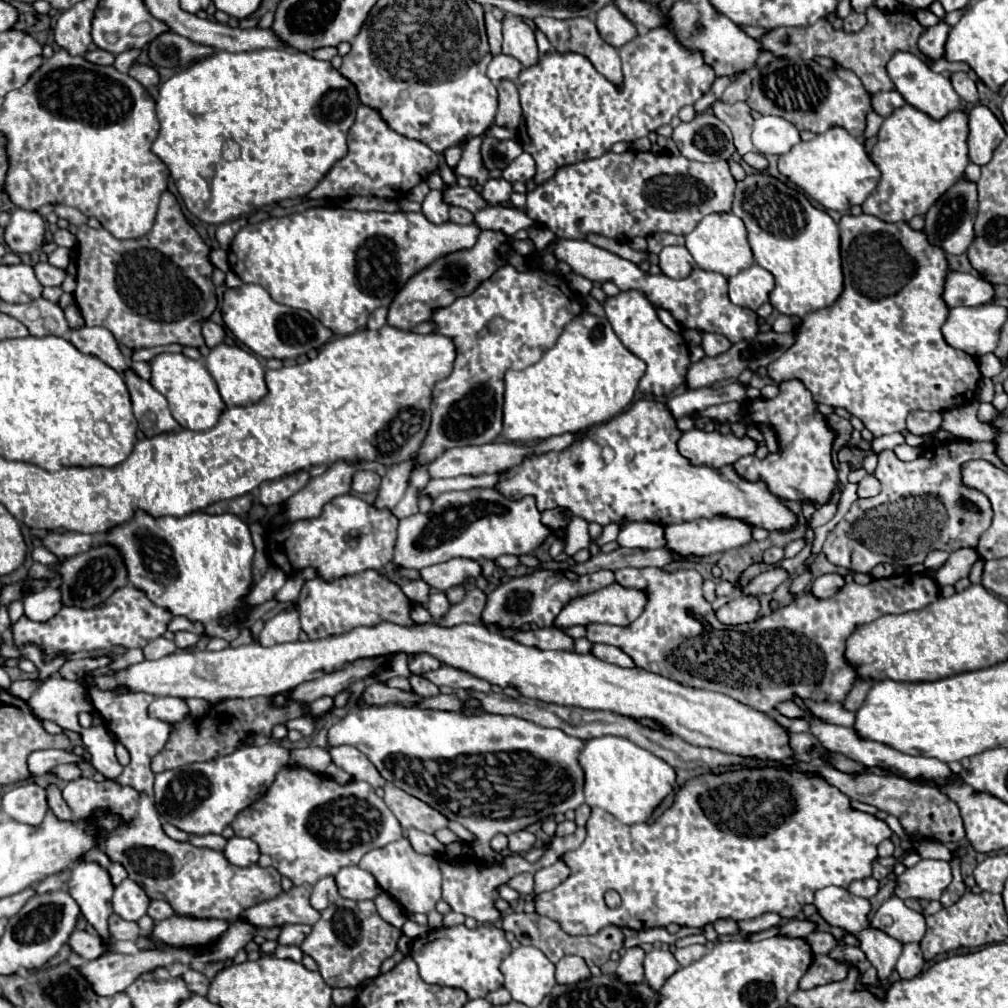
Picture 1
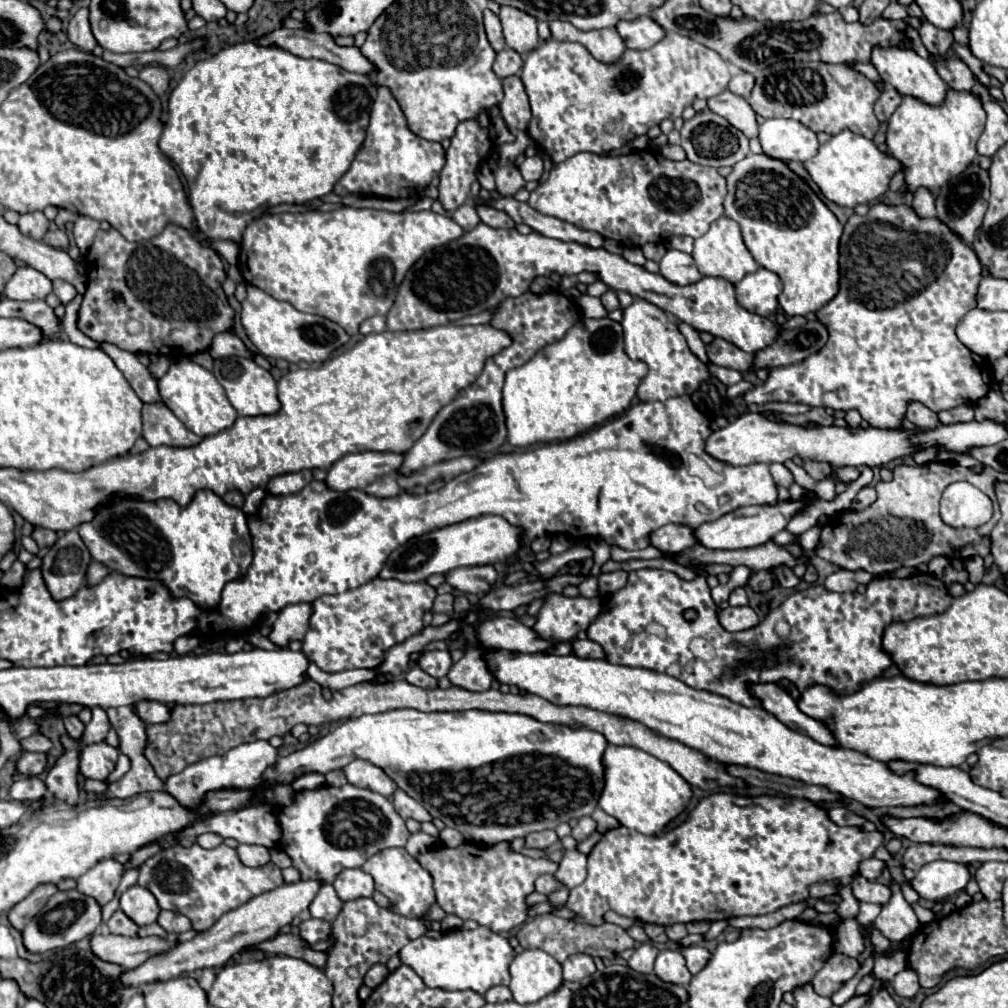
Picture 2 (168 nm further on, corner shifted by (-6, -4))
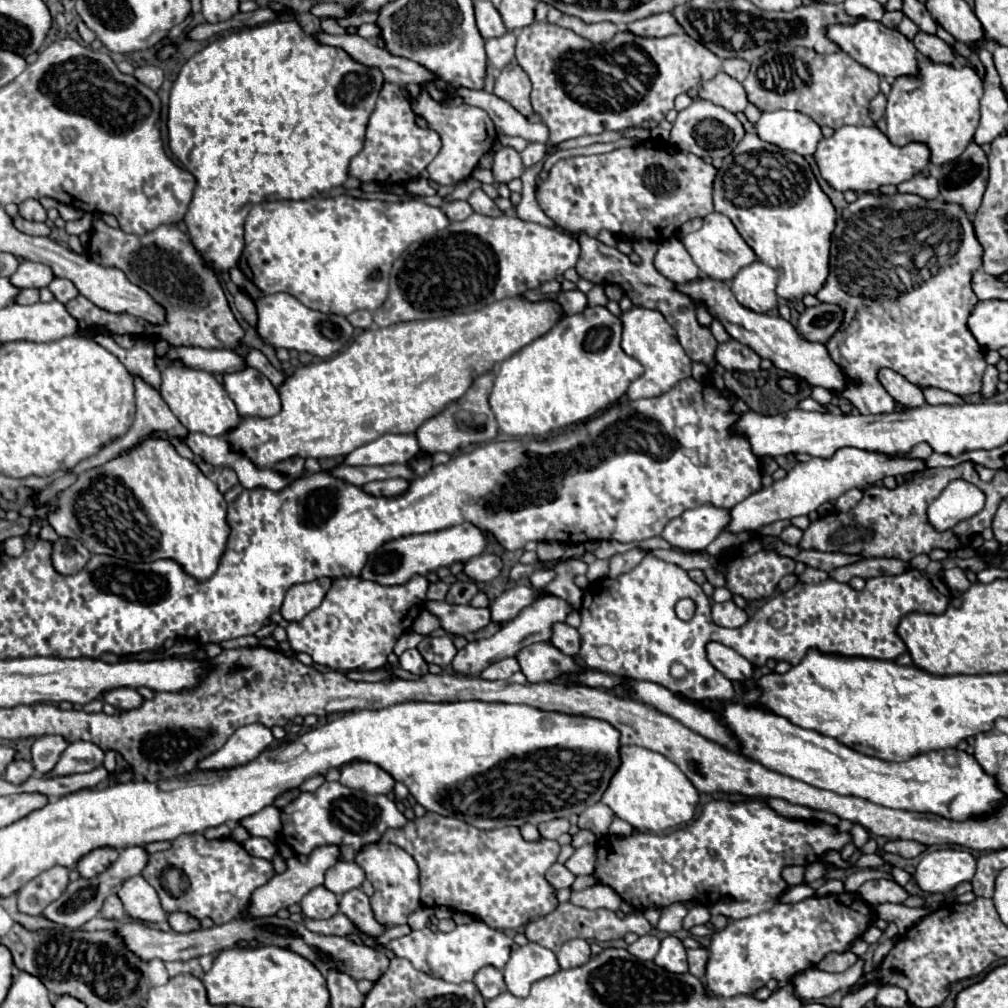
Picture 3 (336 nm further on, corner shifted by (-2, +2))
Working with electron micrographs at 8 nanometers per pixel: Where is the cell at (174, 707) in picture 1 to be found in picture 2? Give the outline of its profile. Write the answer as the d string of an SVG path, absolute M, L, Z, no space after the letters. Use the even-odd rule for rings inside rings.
M141 701L135 704L135 712L147 724L163 724L171 718L171 708L156 701Z

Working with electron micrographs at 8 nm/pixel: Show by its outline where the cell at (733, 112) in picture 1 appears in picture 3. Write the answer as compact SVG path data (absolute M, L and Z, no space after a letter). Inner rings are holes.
M719 72L711 80L699 82L697 84L697 94L699 94L699 98L711 100L717 106L723 106L723 108L731 110L733 114L743 112L745 106L747 106L747 96L745 96L743 86L735 78L727 76L725 72Z

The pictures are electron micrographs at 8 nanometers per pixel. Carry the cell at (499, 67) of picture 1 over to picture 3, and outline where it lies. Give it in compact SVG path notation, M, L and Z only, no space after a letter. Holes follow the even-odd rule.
M507 32L505 36L489 38L485 42L485 52L487 52L489 64L493 68L501 70L503 66L507 66L509 62L515 60L515 34Z

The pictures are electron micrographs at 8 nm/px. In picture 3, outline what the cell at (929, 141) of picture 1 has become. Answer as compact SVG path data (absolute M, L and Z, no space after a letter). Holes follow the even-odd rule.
M919 58L917 68L921 70L919 76L899 76L891 84L891 92L887 96L887 138L897 144L909 142L923 142L931 150L933 164L945 164L955 160L973 140L975 128L979 124L979 100L983 96L983 80L977 76L975 68L961 66L955 68L953 64L935 64L929 58Z

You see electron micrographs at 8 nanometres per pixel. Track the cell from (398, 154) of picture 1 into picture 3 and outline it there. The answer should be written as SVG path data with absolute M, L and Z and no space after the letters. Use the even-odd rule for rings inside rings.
M385 82L367 126L365 148L351 160L349 174L361 182L411 182L427 168L431 158L435 158L439 146L439 134L421 128L415 122L415 114L411 114L409 100L403 92L397 86L391 86L391 82Z

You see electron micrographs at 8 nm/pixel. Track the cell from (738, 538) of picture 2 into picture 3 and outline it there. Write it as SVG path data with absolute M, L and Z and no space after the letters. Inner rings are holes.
M845 446L845 448L839 448L831 458L811 458L807 462L797 462L783 480L777 480L769 488L761 488L759 492L739 502L735 508L731 508L731 522L727 530L755 532L761 526L773 524L777 520L789 520L801 514L809 514L825 502L835 502L839 494L851 488L863 490L871 484L881 482L885 476L905 476L905 474L917 474L925 470L929 470L929 466L923 458L907 458L901 454L883 454L883 452L869 452L869 450Z

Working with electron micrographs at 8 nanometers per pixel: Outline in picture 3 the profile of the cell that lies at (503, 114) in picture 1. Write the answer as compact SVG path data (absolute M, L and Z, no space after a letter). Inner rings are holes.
M515 60L501 70L501 74L495 82L495 94L499 98L507 100L511 106L515 106L515 110L519 110L523 116L527 116L527 118L533 116L533 106L529 100L531 82Z

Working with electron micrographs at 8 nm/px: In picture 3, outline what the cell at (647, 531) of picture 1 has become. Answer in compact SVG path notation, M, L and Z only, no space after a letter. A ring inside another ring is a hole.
M703 504L685 510L681 516L673 518L665 530L663 538L679 550L703 552L731 522L731 512L717 508L713 504Z

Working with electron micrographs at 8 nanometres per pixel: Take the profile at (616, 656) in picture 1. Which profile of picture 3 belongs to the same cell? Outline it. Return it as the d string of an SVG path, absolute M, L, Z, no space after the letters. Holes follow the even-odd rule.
M557 622L557 624L551 626L551 644L555 648L563 650L565 654L577 656L577 652L579 652L579 632L565 622Z

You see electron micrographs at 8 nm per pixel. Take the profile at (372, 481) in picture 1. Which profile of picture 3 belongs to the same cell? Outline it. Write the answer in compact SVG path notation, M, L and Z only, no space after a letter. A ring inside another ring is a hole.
M389 478L389 480L379 480L379 482L369 482L363 486L363 490L371 496L399 496L409 488L409 480L405 478Z

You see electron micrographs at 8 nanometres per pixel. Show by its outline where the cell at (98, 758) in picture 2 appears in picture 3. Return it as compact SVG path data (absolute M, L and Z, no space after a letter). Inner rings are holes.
M71 742L59 762L55 764L55 768L51 772L47 772L47 778L55 778L55 776L69 776L69 774L79 774L79 772L91 772L95 768L99 768L103 764L103 750L99 750L99 746L95 746L93 742Z

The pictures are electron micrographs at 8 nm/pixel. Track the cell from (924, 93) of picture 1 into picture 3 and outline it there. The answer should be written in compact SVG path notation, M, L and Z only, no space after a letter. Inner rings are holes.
M859 20L855 24L831 24L825 28L825 34L831 42L835 42L843 52L847 52L853 60L857 60L861 66L877 72L879 76L897 78L899 74L915 74L915 46L911 40L907 40L899 30L887 28L881 22L875 20Z

